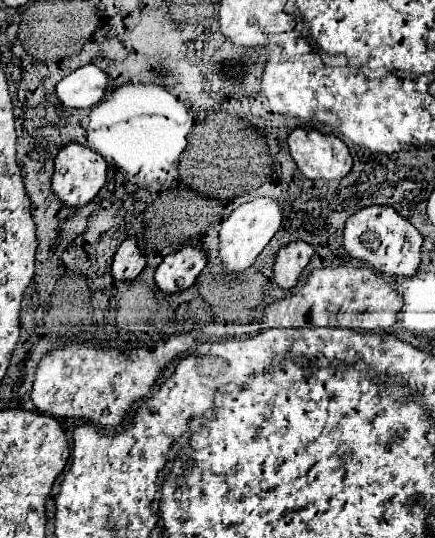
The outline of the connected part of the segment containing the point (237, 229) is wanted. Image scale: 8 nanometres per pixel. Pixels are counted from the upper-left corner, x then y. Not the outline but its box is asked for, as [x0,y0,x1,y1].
[218,197,282,275]

